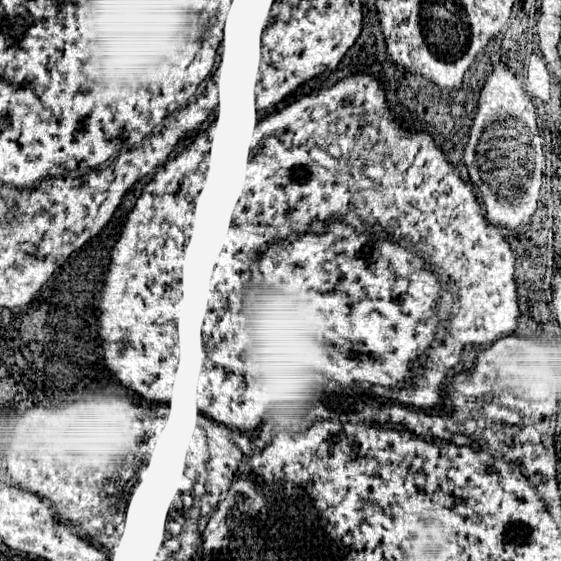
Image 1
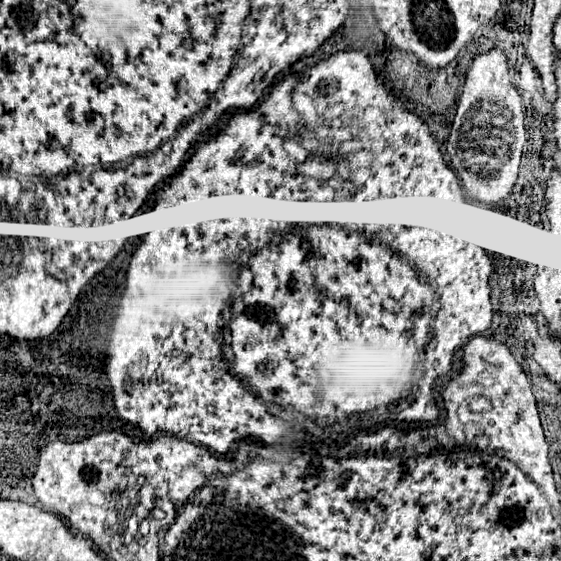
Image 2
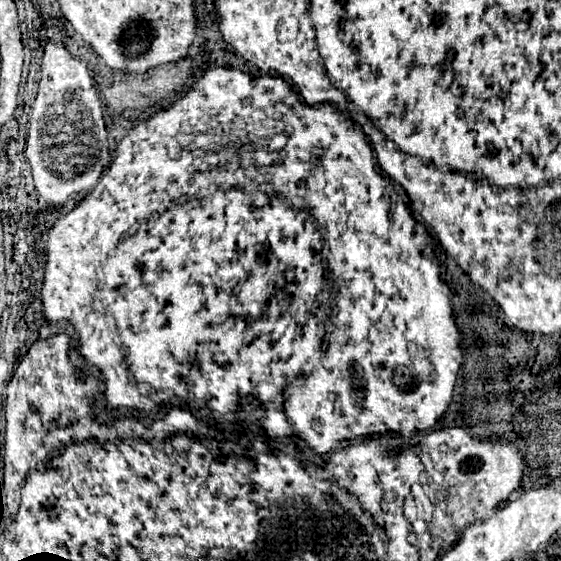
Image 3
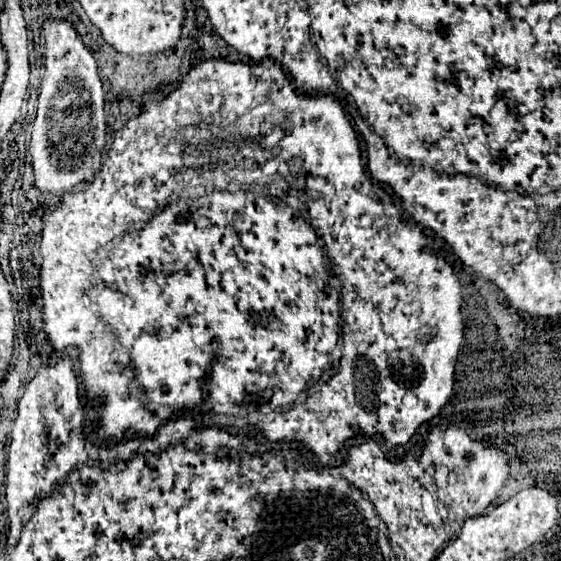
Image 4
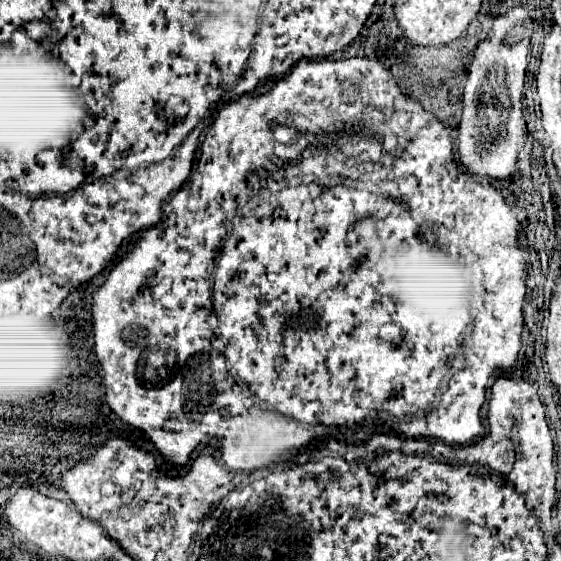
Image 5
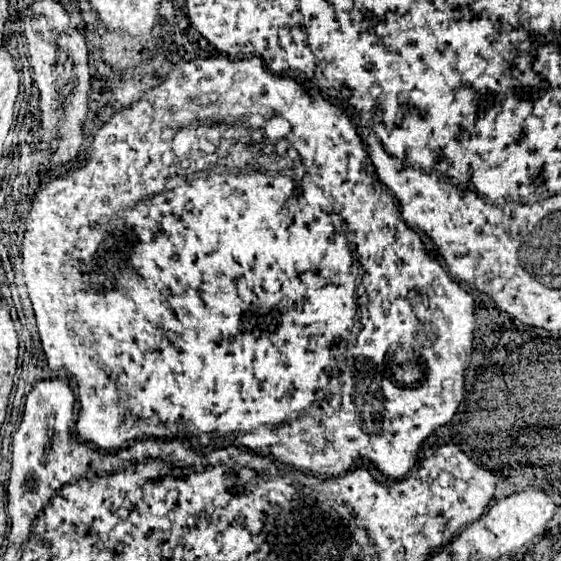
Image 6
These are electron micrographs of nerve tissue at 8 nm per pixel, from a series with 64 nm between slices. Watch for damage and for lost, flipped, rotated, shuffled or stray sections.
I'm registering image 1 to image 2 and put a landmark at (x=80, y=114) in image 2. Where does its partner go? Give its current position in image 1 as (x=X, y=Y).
(x=69, y=122)

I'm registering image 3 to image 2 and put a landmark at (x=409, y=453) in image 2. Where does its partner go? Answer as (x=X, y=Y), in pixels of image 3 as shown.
(x=149, y=433)

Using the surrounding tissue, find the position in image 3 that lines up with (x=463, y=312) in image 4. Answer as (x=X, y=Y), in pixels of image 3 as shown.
(x=465, y=328)

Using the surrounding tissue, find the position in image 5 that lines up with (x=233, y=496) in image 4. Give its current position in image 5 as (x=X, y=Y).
(x=328, y=494)

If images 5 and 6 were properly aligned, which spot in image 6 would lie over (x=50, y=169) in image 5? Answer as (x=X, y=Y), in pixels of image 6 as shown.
(x=507, y=173)

